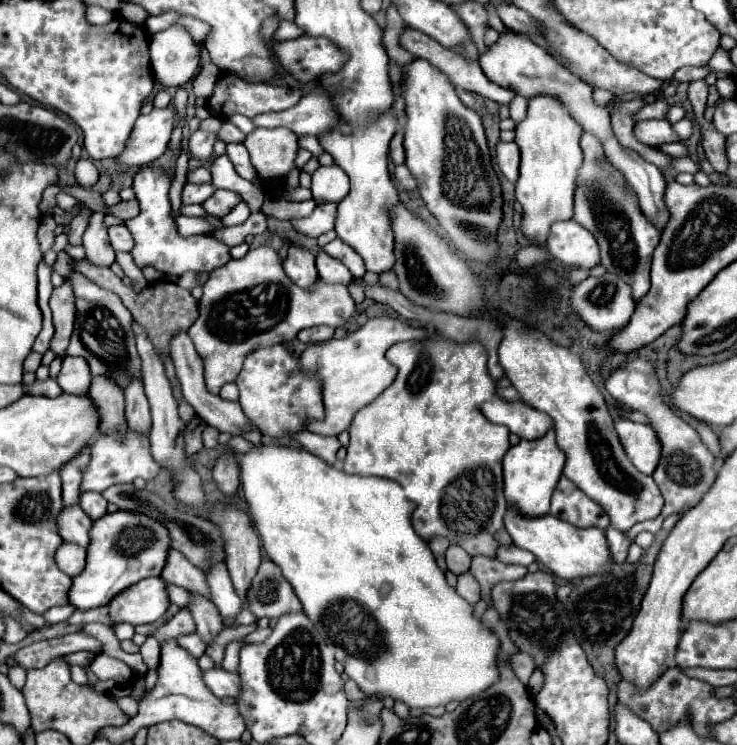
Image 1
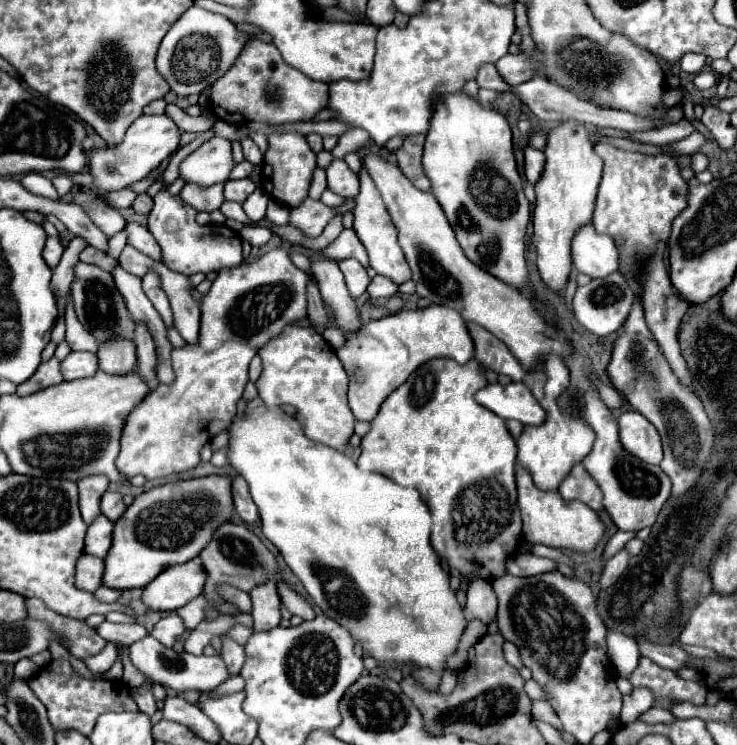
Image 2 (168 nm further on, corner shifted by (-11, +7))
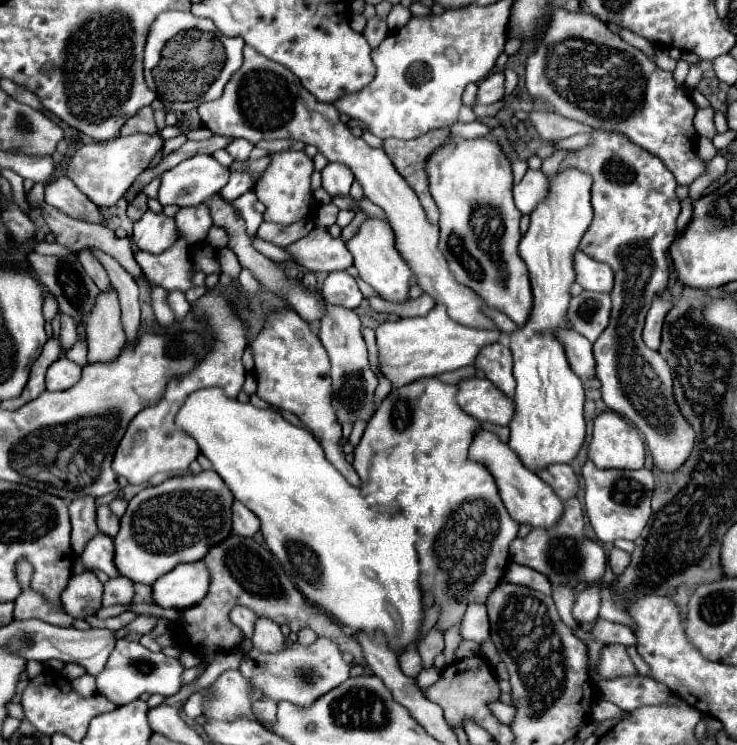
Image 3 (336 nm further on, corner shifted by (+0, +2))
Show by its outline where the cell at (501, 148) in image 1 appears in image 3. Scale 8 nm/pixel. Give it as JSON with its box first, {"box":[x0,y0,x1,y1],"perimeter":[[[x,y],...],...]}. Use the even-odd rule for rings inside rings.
{"box":[514,168,548,214],"perimeter":[[[528,168],[522,182],[514,186],[514,202],[522,214],[530,214],[536,204],[546,196],[548,178],[540,170]]]}

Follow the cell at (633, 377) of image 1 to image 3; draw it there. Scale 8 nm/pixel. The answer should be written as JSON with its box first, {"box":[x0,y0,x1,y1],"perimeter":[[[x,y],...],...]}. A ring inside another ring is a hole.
{"box":[560,130,696,472],"perimeter":[[[602,130],[592,132],[590,146],[570,152],[560,164],[562,168],[578,168],[592,176],[594,218],[580,240],[580,250],[606,262],[614,272],[610,324],[594,342],[602,400],[644,434],[654,466],[660,472],[674,472],[688,460],[696,434],[674,400],[672,370],[658,352],[648,350],[642,342],[642,326],[652,298],[668,282],[666,254],[676,236],[676,218],[680,214],[676,178],[654,154],[632,144],[626,136]]]}

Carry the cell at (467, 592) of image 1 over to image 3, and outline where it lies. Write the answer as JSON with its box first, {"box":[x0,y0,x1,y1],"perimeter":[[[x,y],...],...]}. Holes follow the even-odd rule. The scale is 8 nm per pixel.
{"box":[460,602,490,644],"perimeter":[[[474,602],[468,604],[464,618],[462,618],[460,634],[462,634],[462,638],[474,640],[478,644],[482,644],[490,638],[490,624],[488,624],[488,614],[486,614],[484,604],[474,604]]]}

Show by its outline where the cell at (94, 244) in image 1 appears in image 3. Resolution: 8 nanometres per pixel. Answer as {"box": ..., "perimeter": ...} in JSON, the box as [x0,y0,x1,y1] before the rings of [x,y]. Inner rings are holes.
{"box":[46,176,104,224],"perimeter":[[[62,176],[56,178],[54,182],[50,182],[46,186],[46,202],[54,208],[58,208],[60,212],[64,212],[66,216],[78,218],[78,220],[86,220],[92,224],[102,224],[104,216],[100,212],[100,208],[90,202],[78,188],[76,184]]]}

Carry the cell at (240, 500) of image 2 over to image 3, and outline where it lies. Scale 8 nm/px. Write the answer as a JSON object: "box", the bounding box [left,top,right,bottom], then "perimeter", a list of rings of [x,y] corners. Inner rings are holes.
{"box":[232,500,260,536],"perimeter":[[[234,500],[232,504],[232,530],[240,536],[254,536],[260,528],[260,520],[256,518],[254,512],[250,512],[244,504]]]}

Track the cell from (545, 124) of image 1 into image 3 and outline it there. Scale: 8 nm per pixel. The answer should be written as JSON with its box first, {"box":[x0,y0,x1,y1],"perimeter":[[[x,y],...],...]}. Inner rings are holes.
{"box":[508,168,592,472],"perimeter":[[[566,168],[550,178],[548,194],[546,198],[534,208],[530,214],[530,228],[520,240],[520,258],[526,262],[530,272],[530,284],[534,292],[534,308],[532,318],[528,324],[518,328],[510,334],[510,350],[514,354],[514,378],[516,378],[516,392],[514,392],[514,404],[516,414],[510,422],[510,442],[508,446],[520,456],[524,466],[538,472],[548,468],[550,464],[568,464],[576,458],[578,450],[584,444],[586,438],[586,426],[584,426],[584,390],[582,380],[572,372],[564,346],[552,336],[552,332],[560,326],[564,326],[568,302],[570,302],[570,284],[574,282],[574,268],[572,268],[572,254],[578,250],[578,242],[584,236],[584,230],[588,230],[592,220],[592,206],[590,206],[590,186],[592,176],[584,174],[576,168]]]}

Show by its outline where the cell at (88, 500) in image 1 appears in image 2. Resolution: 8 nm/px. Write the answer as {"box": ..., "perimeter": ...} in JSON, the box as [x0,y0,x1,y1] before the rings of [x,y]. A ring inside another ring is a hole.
{"box":[101,493,125,521],"perimeter":[[[105,493],[101,499],[101,513],[109,519],[109,521],[119,521],[119,517],[125,511],[125,503],[123,503],[123,495],[121,493]]]}

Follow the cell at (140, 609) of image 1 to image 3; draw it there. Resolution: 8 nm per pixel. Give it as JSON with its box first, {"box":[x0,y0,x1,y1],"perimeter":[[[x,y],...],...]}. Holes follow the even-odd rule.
{"box":[152,562,208,610],"perimeter":[[[192,562],[192,564],[178,564],[168,574],[160,576],[152,584],[152,600],[160,608],[176,608],[186,610],[188,606],[198,604],[208,592],[208,570],[204,570],[204,562]]]}

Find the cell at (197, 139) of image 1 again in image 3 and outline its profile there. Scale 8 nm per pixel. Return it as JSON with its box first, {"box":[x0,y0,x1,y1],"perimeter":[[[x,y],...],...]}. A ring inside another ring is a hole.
{"box":[158,154,228,206],"perimeter":[[[198,154],[192,156],[184,162],[180,162],[178,166],[174,166],[172,170],[162,174],[162,184],[160,184],[160,192],[158,192],[158,202],[160,204],[176,204],[176,206],[196,206],[202,202],[208,202],[214,194],[218,194],[226,182],[228,182],[228,168],[224,168],[222,164],[218,164],[212,156],[208,154]]]}

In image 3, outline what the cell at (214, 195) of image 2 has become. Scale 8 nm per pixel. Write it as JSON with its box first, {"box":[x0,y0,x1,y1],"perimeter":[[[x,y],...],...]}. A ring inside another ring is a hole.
{"box":[176,204,212,244],"perimeter":[[[200,204],[200,206],[180,208],[178,214],[176,214],[176,224],[178,224],[180,236],[186,238],[190,244],[204,240],[206,234],[208,234],[208,228],[212,226],[210,206]]]}

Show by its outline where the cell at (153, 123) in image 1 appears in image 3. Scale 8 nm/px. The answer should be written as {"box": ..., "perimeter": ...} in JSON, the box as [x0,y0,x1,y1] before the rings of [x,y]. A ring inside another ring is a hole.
{"box":[68,134,164,208],"perimeter":[[[132,134],[132,136],[118,136],[108,142],[92,142],[76,150],[74,158],[68,164],[68,178],[100,208],[114,206],[122,194],[130,188],[138,174],[142,174],[152,158],[160,152],[164,140],[160,134]]]}

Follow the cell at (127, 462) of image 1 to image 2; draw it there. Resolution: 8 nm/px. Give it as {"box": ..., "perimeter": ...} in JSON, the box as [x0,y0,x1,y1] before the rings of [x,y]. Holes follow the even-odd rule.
{"box":[117,247,309,481],"perimeter":[[[281,247],[271,249],[253,263],[241,263],[239,267],[219,271],[209,293],[201,299],[199,341],[171,351],[175,381],[171,385],[159,385],[127,417],[121,435],[121,453],[117,457],[117,467],[127,481],[135,475],[143,475],[145,479],[169,477],[199,465],[201,447],[221,433],[237,413],[237,401],[249,381],[251,359],[271,337],[279,335],[285,325],[307,317],[307,281],[309,275],[297,269]]]}

